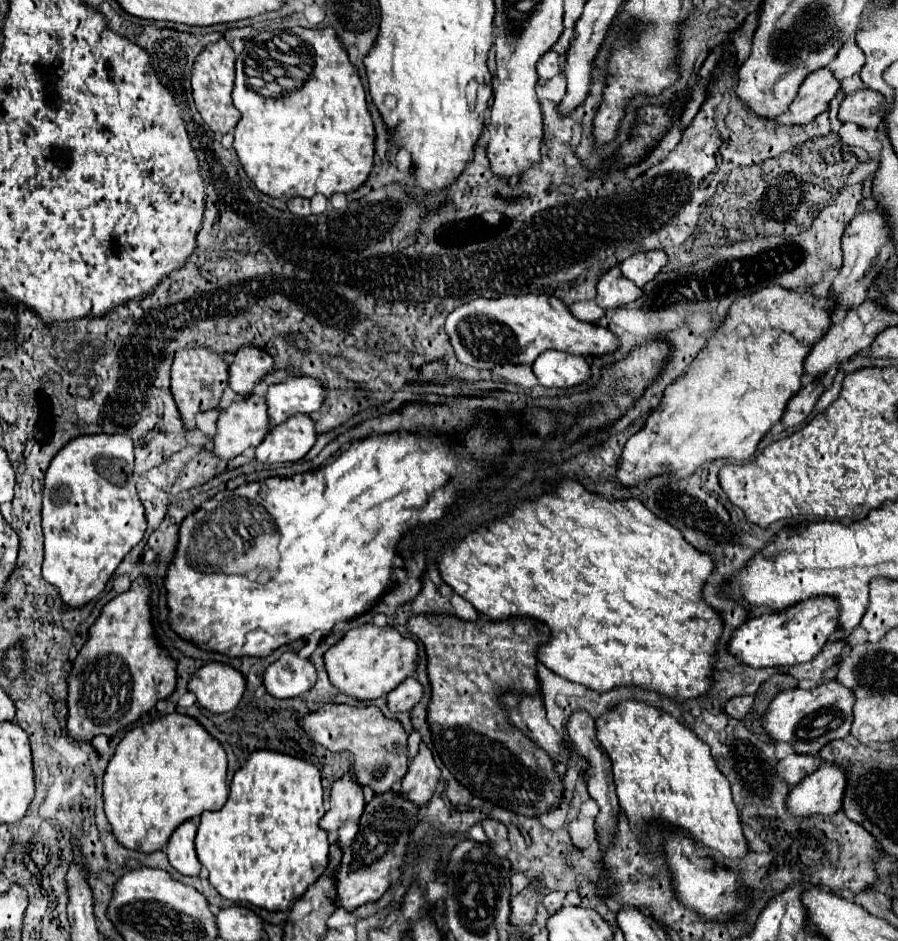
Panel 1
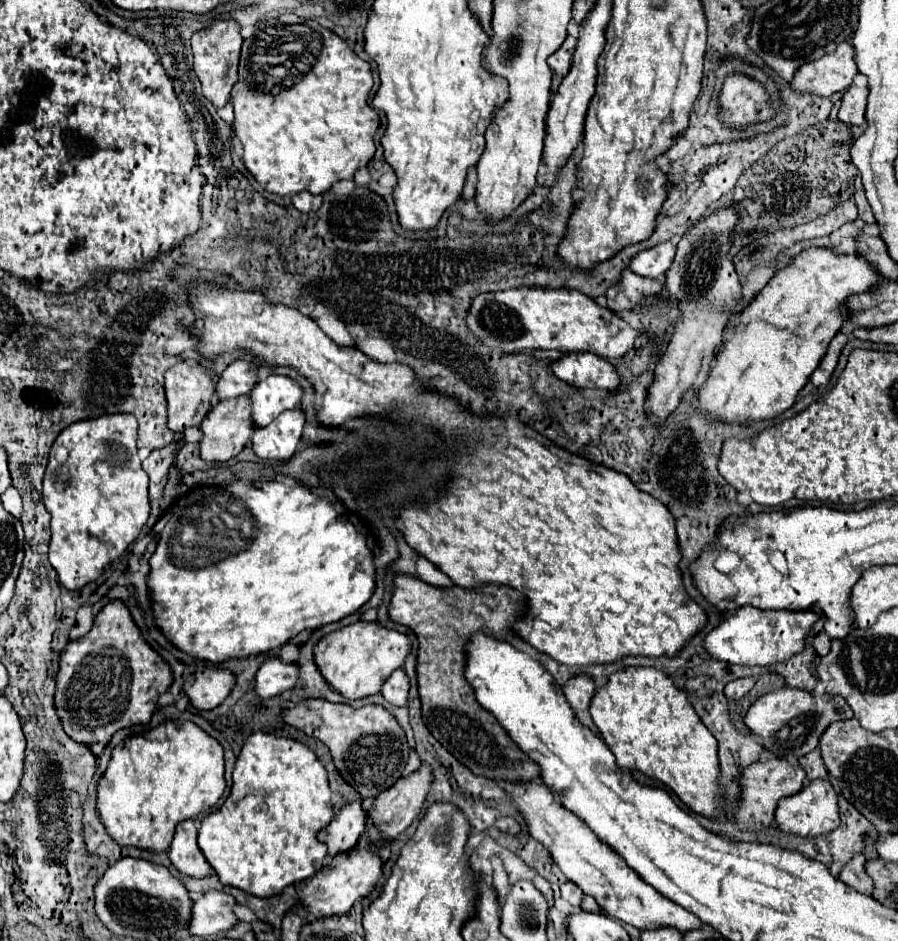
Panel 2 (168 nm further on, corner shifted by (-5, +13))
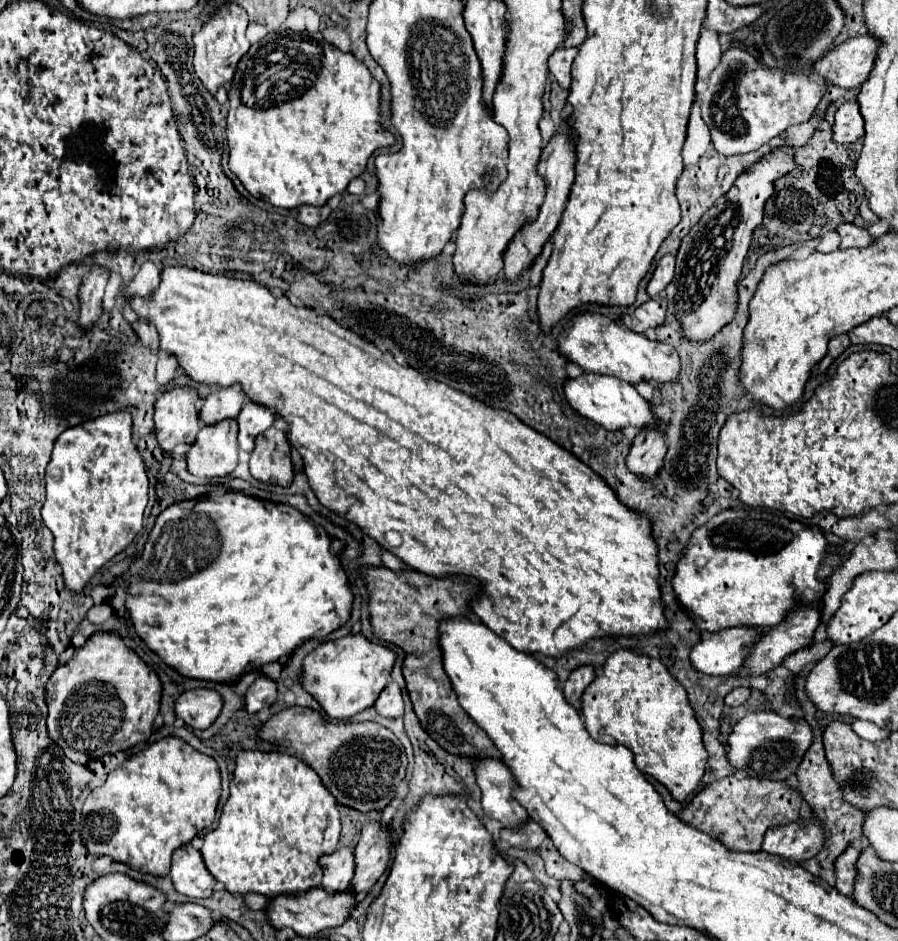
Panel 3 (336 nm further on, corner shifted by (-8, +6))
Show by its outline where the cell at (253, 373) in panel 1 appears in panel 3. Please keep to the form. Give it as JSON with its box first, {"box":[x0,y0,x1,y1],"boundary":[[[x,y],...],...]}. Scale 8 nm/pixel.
{"box":[199,385,247,425],"boundary":[[[237,385],[219,387],[217,391],[211,391],[205,397],[205,401],[199,409],[199,417],[205,425],[213,425],[223,419],[233,419],[233,417],[237,417],[237,413],[241,411],[241,407],[245,403],[247,403],[247,399],[241,393],[241,387],[239,389],[237,389]]]}

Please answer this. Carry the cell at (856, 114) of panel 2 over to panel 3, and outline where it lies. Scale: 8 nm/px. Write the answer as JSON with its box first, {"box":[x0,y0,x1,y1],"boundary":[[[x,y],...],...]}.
{"box":[831,101,863,145],"boundary":[[[847,101],[837,109],[831,131],[833,131],[833,141],[841,145],[863,139],[863,117],[855,101]]]}

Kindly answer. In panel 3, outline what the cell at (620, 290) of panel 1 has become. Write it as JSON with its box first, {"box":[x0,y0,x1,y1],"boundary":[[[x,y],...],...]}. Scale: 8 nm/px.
{"box":[623,299,667,335],"boundary":[[[649,299],[647,303],[639,305],[631,315],[625,315],[623,325],[627,325],[631,331],[643,335],[647,329],[655,329],[655,327],[663,325],[665,317],[667,317],[667,301]]]}

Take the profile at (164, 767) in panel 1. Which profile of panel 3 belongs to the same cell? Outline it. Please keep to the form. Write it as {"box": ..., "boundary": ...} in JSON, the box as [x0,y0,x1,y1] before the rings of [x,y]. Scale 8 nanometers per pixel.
{"box":[81,737,219,899],"boundary":[[[167,737],[115,767],[107,781],[87,795],[81,811],[81,839],[91,855],[107,855],[143,875],[165,877],[171,863],[169,877],[175,891],[205,899],[211,897],[215,881],[205,869],[201,853],[189,841],[213,825],[219,797],[217,763],[185,741]]]}

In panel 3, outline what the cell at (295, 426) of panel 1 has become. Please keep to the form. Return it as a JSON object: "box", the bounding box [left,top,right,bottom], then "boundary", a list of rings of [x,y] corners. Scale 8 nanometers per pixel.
{"box":[249,427,293,487],"boundary":[[[275,427],[267,429],[255,439],[255,449],[251,453],[249,471],[253,479],[267,485],[289,487],[293,481],[291,447],[286,432]]]}

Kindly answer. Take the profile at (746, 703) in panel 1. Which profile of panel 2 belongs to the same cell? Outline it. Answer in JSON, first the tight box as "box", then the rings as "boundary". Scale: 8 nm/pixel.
{"box":[724,678,754,700],"boundary":[[[738,678],[726,684],[724,694],[728,700],[740,700],[744,694],[750,692],[750,688],[754,686],[754,678]]]}

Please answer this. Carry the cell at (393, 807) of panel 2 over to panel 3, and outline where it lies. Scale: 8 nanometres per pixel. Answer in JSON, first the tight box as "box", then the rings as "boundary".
{"box":[349,821,389,901],"boundary":[[[377,821],[365,823],[361,831],[361,839],[355,847],[355,875],[349,887],[357,901],[365,899],[389,863],[389,835],[389,827],[381,829]]]}

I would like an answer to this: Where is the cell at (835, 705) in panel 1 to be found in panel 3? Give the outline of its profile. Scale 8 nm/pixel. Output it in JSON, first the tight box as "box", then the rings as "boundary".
{"box":[727,711,813,781],"boundary":[[[773,711],[749,713],[733,725],[733,731],[727,739],[727,757],[737,771],[747,771],[749,777],[785,781],[797,771],[811,741],[813,733],[807,721],[795,723],[793,719],[781,717]]]}

